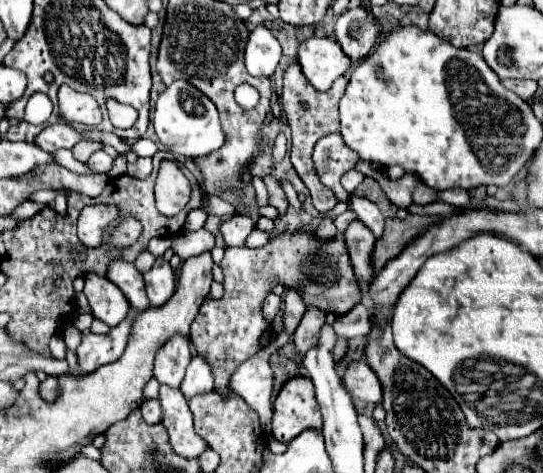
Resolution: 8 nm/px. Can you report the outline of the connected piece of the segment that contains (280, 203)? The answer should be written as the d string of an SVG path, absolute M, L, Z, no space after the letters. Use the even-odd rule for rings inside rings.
M265 175L263 181L265 181L267 191L269 191L269 205L277 207L279 215L283 215L287 211L287 207L289 207L289 201L287 201L287 195L285 195L281 183L273 175Z

